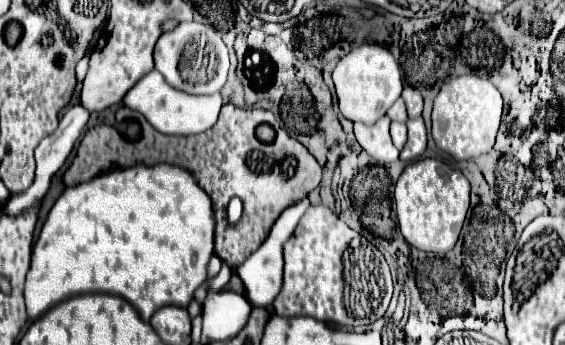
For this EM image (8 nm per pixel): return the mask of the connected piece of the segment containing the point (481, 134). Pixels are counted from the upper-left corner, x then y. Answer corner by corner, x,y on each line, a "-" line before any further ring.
458,76
444,81
432,109
432,138
436,146
454,160
470,160
486,154
494,146
494,138
502,120
502,96
487,78

